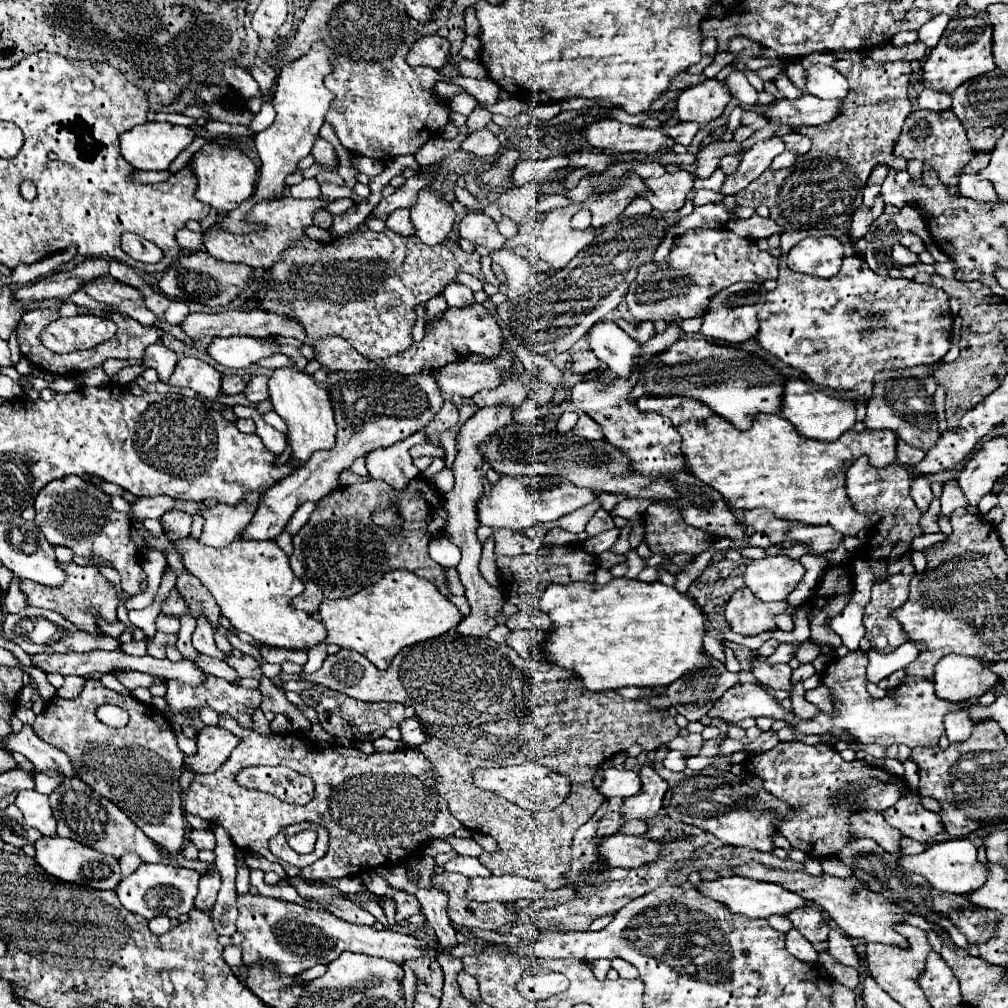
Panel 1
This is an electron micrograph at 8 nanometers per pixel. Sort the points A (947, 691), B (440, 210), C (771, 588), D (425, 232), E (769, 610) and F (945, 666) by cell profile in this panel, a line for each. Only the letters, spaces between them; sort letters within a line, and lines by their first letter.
A F
B D
C
E

